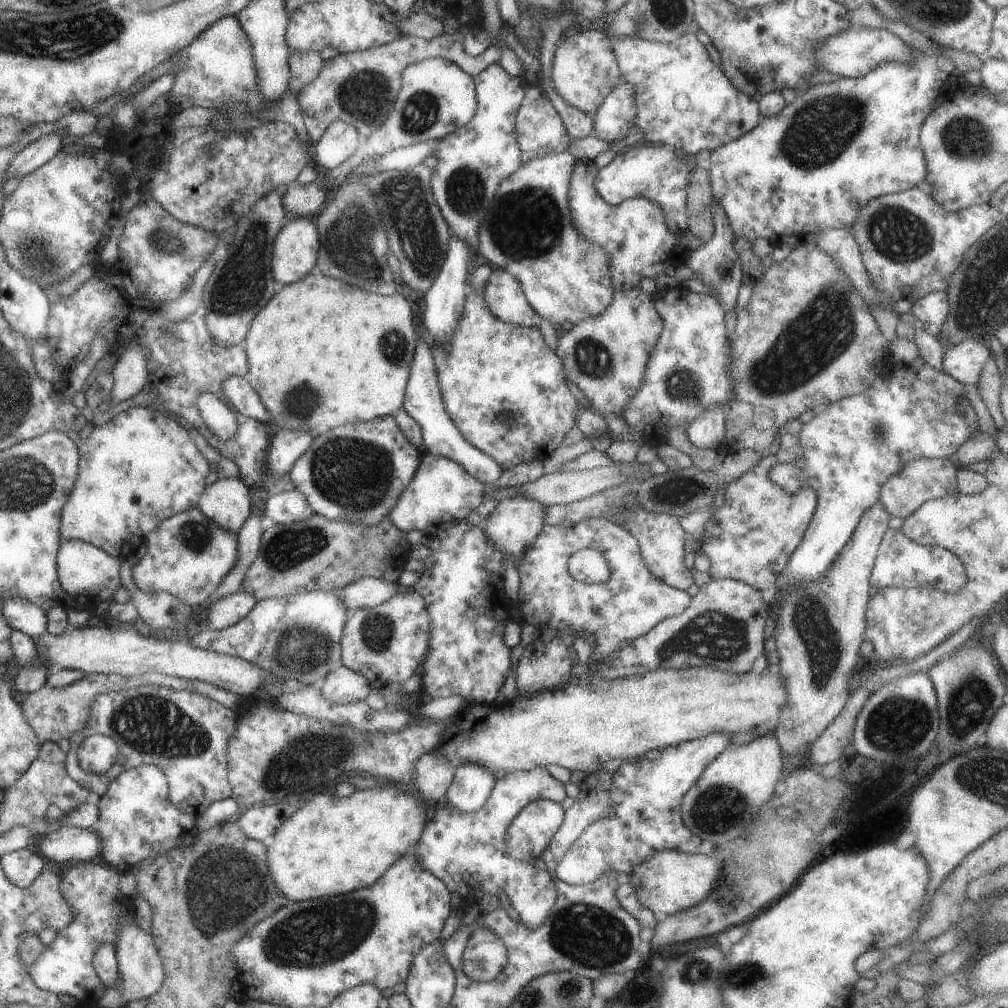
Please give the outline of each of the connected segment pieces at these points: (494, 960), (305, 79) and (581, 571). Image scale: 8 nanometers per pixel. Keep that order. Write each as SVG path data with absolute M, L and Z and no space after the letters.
M477 928L461 954L461 972L473 982L493 980L505 966L506 948L487 928Z
M291 51L288 57L289 77L286 90L296 98L317 77L322 65L323 61L317 51Z
M580 549L568 557L566 572L578 583L601 583L609 578L607 562L593 549Z

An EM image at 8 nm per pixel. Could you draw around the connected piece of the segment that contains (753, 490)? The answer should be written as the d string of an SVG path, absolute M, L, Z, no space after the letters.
M785 425L778 429L776 442L779 444L777 449L766 451L762 459L749 472L745 472L743 476L731 480L725 486L725 490L717 503L710 508L697 510L697 512L706 510L712 512L709 520L703 526L703 536L697 542L699 554L703 554L705 559L709 561L707 574L711 579L739 580L739 582L744 582L747 586L751 586L751 588L758 591L767 590L769 587L773 588L787 562L787 558L797 548L803 536L803 531L811 520L811 515L816 507L816 496L813 490L809 490L803 484L794 494L787 494L781 488L773 486L771 480L767 480L767 470L769 470L770 465L793 464L801 458L798 434L789 432Z

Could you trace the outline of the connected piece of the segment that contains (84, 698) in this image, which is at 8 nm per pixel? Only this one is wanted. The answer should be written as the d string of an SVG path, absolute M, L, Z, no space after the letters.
M149 672L139 675L120 676L106 673L85 673L83 678L70 686L57 689L45 684L37 691L31 692L25 696L22 702L19 702L23 717L27 724L33 730L37 741L41 744L46 741L57 743L60 739L69 739L75 732L85 727L89 715L91 700L97 694L106 691L117 691L139 687L140 685L160 685L174 690L188 688L188 680L182 677L171 677L160 673Z

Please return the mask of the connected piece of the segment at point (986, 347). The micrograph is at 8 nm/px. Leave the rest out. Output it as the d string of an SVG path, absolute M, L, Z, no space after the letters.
M965 340L947 348L941 360L942 370L961 385L975 385L988 356L993 356L994 345L980 340Z

